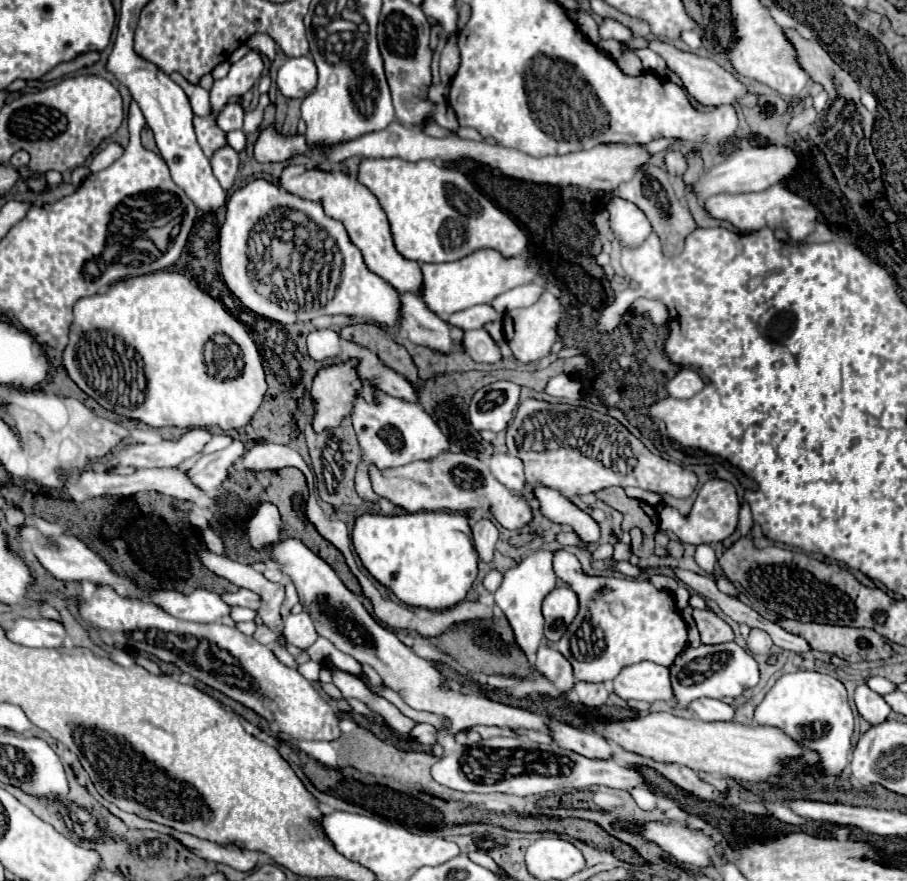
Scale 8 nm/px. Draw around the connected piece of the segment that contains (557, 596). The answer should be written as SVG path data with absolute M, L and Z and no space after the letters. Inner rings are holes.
M569 586L555 588L545 600L543 600L543 616L545 616L545 638L551 642L557 642L567 626L573 622L575 614L579 610L577 594Z

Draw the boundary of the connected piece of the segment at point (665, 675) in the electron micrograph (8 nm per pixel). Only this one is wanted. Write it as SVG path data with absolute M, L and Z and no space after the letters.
M647 660L623 668L613 680L613 690L623 700L673 700L669 668Z

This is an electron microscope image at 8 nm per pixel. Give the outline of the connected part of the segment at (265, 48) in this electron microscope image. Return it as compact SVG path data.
M255 34L255 36L251 36L247 40L247 46L253 48L253 50L257 50L257 52L261 52L261 54L265 54L270 61L273 61L275 58L275 42L267 34Z

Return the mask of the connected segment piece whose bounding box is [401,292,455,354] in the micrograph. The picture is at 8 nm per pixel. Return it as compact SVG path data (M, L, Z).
M405 292L401 294L401 302L405 302L405 322L401 322L401 328L407 338L417 346L449 354L455 344L451 326L431 312L421 296Z

